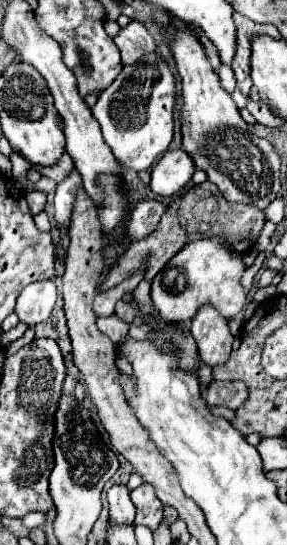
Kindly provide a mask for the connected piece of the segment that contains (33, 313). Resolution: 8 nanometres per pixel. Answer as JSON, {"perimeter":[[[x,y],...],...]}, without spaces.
{"perimeter":[[[52,280],[34,282],[20,292],[16,300],[16,314],[20,322],[28,326],[36,326],[44,322],[56,304],[56,286]]]}

